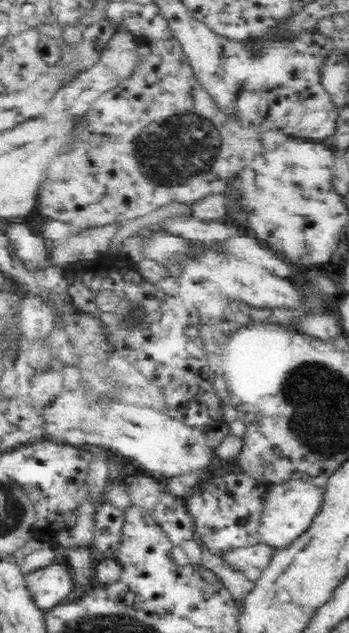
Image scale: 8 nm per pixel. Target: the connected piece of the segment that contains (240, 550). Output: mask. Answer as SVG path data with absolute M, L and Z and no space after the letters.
M257 543L236 547L222 553L220 559L225 565L242 573L247 579L255 581L269 565L274 553L268 545Z

